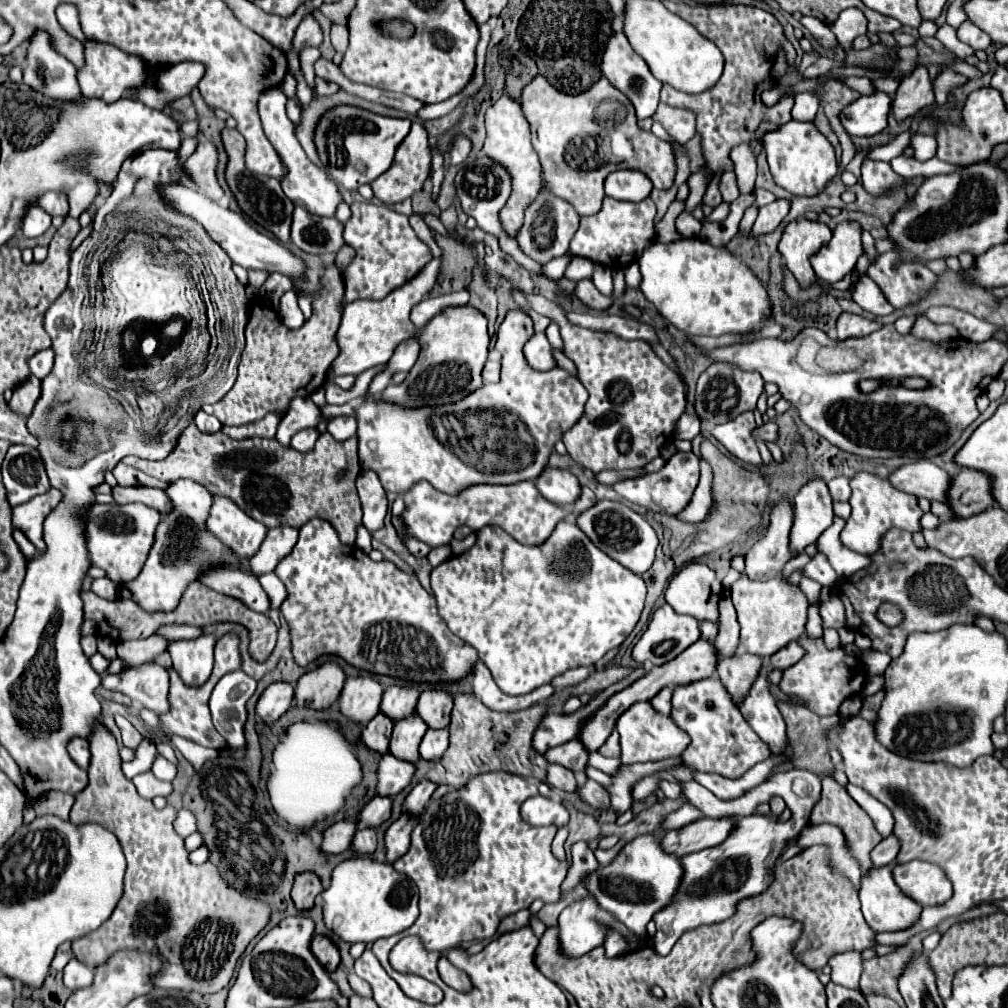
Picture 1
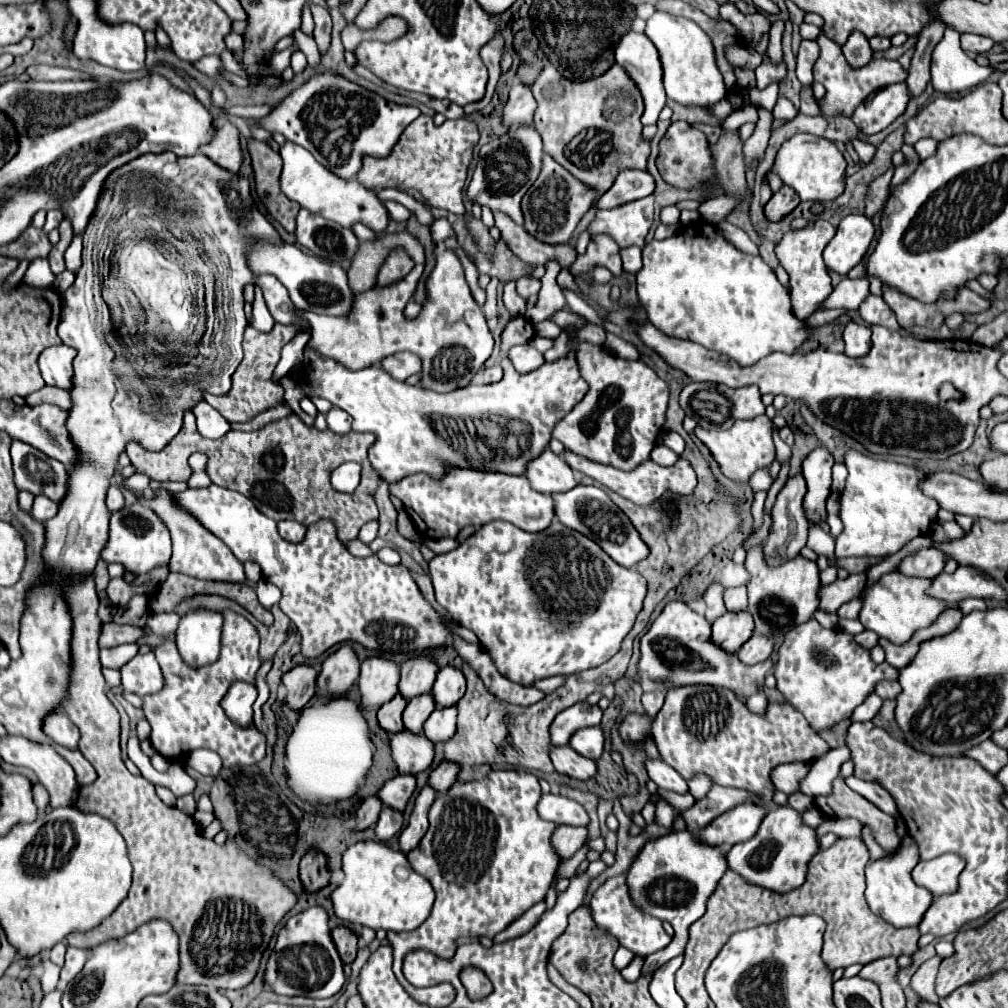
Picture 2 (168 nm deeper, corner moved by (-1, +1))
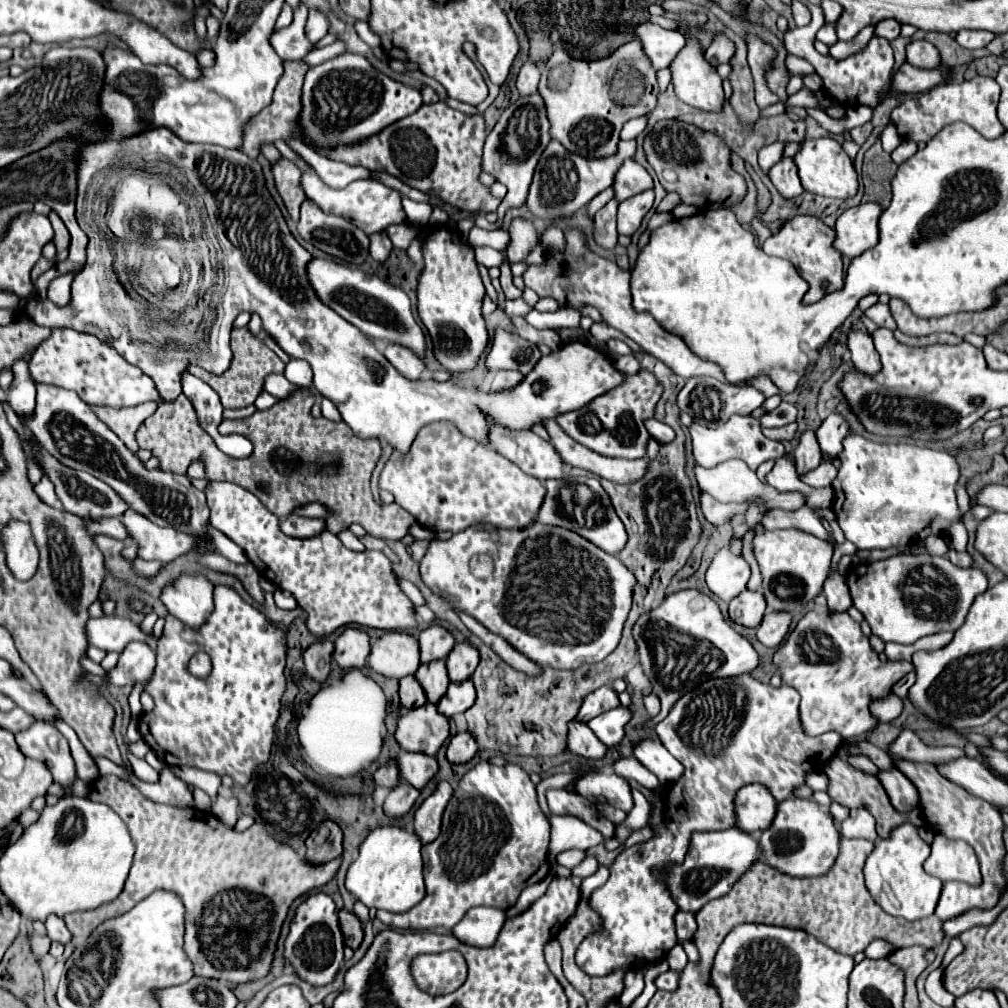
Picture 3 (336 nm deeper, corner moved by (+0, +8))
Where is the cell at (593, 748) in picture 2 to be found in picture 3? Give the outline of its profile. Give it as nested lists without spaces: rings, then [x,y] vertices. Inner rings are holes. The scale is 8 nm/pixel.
[[[620,705],[612,711],[598,715],[596,719],[590,719],[588,723],[590,723],[590,729],[598,735],[598,739],[602,739],[608,747],[612,747],[622,741],[624,727],[630,723],[630,719],[632,719],[632,711]]]

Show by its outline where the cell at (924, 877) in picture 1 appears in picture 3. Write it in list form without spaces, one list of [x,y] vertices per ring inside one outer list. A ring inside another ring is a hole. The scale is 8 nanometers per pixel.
[[[936,834],[931,844],[930,857],[924,863],[926,873],[946,881],[964,881],[968,885],[980,885],[982,873],[974,849],[964,841],[946,839]]]

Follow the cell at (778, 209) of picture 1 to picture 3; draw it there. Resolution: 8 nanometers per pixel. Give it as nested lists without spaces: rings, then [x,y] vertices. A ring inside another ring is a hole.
[[[782,157],[770,171],[768,177],[772,179],[772,183],[776,185],[776,189],[782,193],[782,197],[786,199],[794,199],[800,193],[804,193],[800,177],[798,177],[798,169],[792,157]]]

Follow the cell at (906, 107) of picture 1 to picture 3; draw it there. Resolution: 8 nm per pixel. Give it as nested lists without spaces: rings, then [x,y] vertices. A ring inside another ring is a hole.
[[[910,43],[906,45],[906,61],[914,67],[934,69],[940,65],[940,53],[932,43]]]

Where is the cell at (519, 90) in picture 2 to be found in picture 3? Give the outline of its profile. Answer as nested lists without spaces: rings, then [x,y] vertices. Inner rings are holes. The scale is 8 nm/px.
[[[526,61],[518,73],[518,81],[516,87],[520,91],[520,95],[532,95],[536,91],[536,85],[540,81],[540,69],[538,65],[534,65],[532,61]]]

